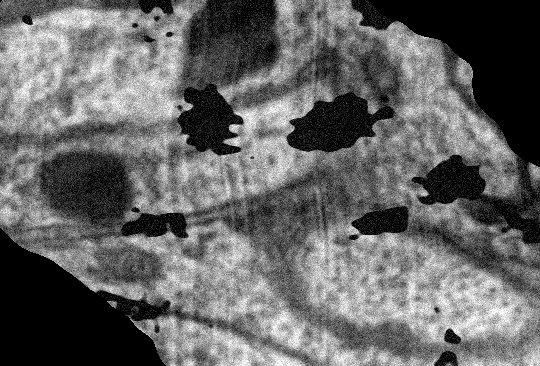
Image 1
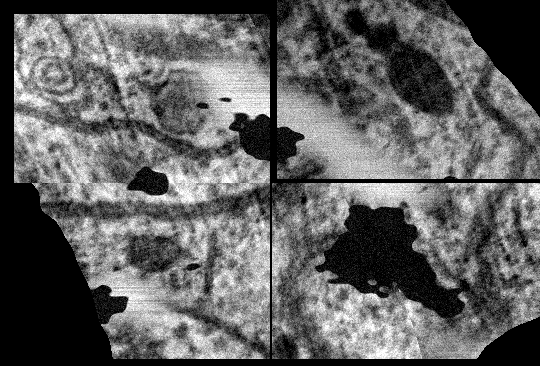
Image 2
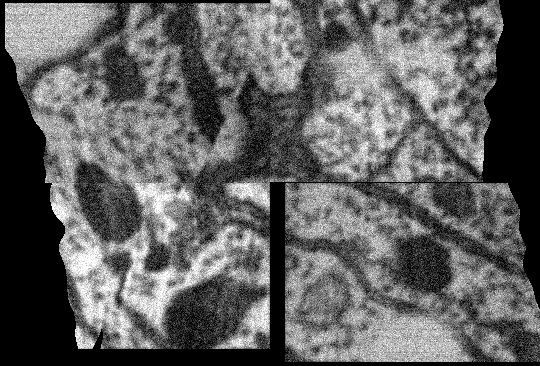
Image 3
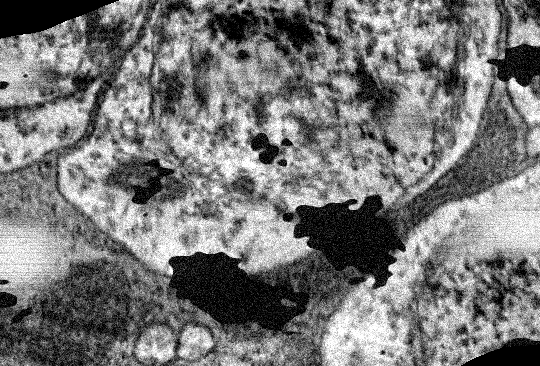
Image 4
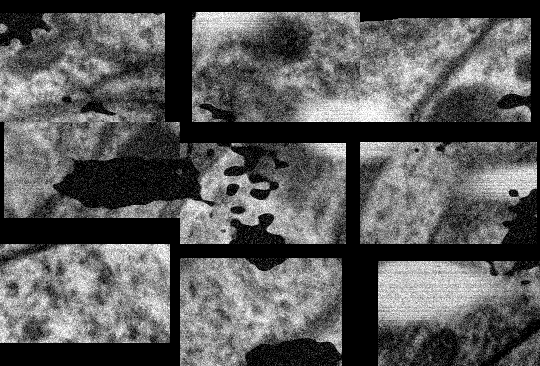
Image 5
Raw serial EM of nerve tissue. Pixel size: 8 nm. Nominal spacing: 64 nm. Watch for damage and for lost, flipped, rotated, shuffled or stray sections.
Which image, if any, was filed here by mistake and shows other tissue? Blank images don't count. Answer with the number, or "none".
4

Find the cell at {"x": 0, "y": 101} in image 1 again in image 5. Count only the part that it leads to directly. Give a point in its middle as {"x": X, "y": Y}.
{"x": 10, "y": 156}

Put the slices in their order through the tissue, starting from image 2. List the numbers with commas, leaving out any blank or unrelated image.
2, 3, 5, 1

